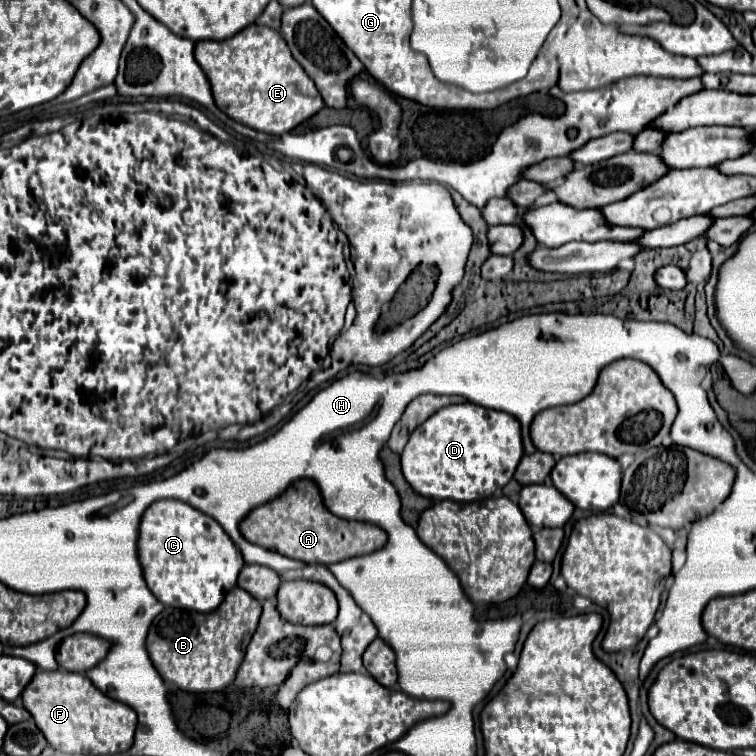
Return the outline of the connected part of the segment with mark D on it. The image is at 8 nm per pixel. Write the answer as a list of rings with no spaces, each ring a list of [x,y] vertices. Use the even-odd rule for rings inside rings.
[[[463,402],[441,408],[421,428],[415,428],[401,454],[401,464],[407,482],[423,496],[477,502],[495,496],[513,478],[521,456],[523,442],[517,418]]]

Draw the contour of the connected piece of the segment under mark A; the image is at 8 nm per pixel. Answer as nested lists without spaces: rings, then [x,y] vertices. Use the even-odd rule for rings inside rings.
[[[309,478],[293,482],[279,498],[249,512],[239,530],[249,542],[257,546],[275,550],[293,560],[325,566],[347,558],[371,554],[383,548],[387,542],[387,532],[381,530],[379,526],[369,522],[345,520],[331,514],[323,504],[319,486]]]

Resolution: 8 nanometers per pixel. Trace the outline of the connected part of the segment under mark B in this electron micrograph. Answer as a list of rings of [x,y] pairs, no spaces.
[[[235,586],[225,596],[223,604],[209,614],[167,606],[151,624],[147,634],[147,652],[165,682],[195,694],[219,692],[233,684],[245,648],[257,630],[259,618],[261,604],[239,586]]]

